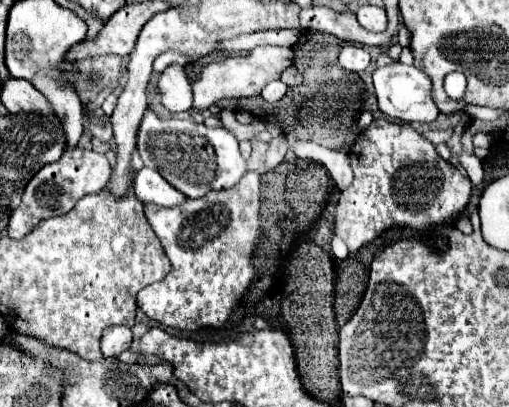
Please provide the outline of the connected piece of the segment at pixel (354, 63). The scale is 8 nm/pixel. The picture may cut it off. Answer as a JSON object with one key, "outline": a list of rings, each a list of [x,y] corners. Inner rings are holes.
{"outline":[[[345,45],[339,53],[339,65],[347,71],[363,71],[369,67],[369,51],[357,45]]]}

